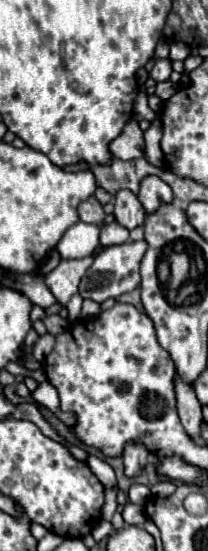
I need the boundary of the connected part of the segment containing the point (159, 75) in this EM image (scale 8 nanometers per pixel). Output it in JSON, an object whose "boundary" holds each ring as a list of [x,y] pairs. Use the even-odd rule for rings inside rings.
{"boundary":[[[156,59],[152,71],[150,71],[150,77],[156,81],[156,83],[162,83],[162,81],[168,81],[170,79],[170,73],[172,73],[172,65],[170,65],[170,59]]]}

